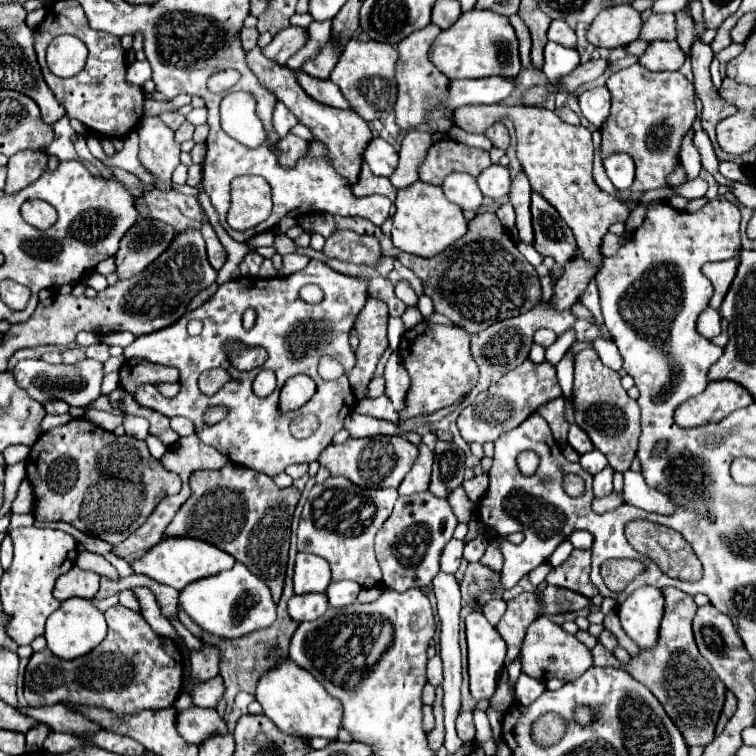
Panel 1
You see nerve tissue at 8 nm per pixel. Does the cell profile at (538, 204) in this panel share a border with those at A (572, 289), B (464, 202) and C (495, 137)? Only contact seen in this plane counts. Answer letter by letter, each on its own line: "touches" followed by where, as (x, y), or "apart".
A: touches (572, 259)
B: apart
C: apart

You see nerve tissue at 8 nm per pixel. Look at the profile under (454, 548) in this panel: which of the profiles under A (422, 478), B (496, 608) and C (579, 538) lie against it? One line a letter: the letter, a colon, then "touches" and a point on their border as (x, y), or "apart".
A: apart
B: apart
C: apart

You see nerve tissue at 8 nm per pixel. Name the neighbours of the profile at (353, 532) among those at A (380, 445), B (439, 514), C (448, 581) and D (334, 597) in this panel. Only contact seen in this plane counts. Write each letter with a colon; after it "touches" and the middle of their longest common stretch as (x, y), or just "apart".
A: touches (361, 486)
B: touches (374, 539)
C: apart
D: touches (350, 580)

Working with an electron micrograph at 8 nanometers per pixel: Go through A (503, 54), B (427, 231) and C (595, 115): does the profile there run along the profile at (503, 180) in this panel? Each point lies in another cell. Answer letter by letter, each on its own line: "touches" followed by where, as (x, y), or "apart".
A: apart
B: apart
C: apart

